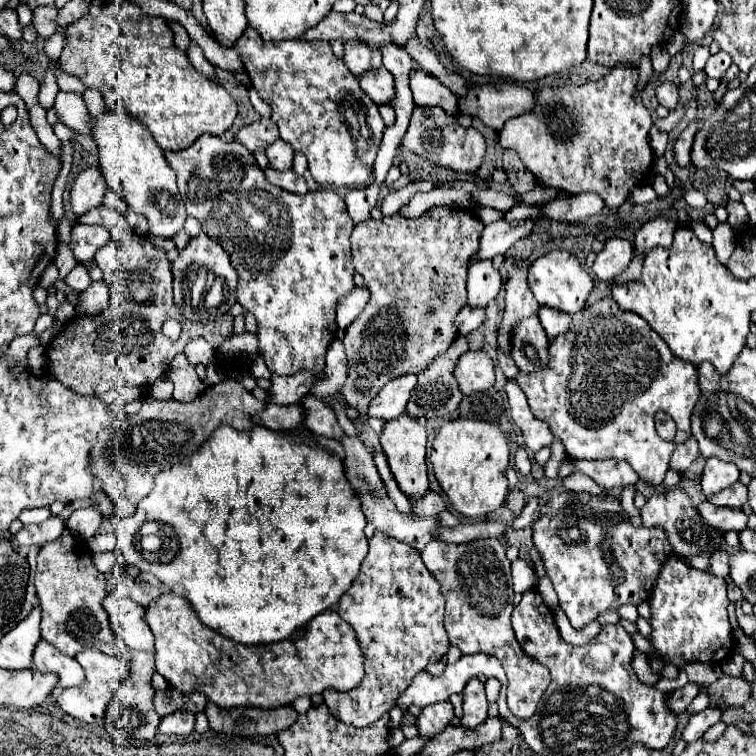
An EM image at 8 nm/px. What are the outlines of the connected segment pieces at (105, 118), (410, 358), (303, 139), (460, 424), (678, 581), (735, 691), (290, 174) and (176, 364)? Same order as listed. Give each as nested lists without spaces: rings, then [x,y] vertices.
[[[125,109],[117,111],[105,111],[99,117],[89,117],[91,123],[91,135],[97,145],[99,163],[109,169],[117,169],[117,177],[121,181],[121,199],[127,203],[129,209],[135,213],[145,215],[149,221],[149,233],[171,237],[179,229],[183,229],[183,223],[187,219],[177,185],[175,185],[175,173],[167,165],[163,151],[155,143],[151,131],[133,119]]]
[[[435,205],[415,219],[391,215],[383,217],[381,221],[369,219],[369,223],[355,225],[351,235],[353,265],[355,271],[363,275],[365,287],[369,289],[371,297],[361,315],[345,329],[343,345],[349,369],[341,393],[345,395],[347,403],[361,415],[367,413],[371,399],[387,381],[405,373],[421,373],[427,363],[443,353],[457,337],[453,319],[467,299],[465,263],[479,249],[481,231],[483,223],[473,215],[473,211],[447,205]]]
[[[247,29],[237,41],[235,49],[243,59],[243,67],[249,73],[251,85],[257,89],[259,97],[271,105],[273,121],[279,127],[279,137],[289,143],[295,151],[305,153],[309,161],[309,171],[319,185],[337,187],[361,187],[369,181],[373,173],[373,161],[379,151],[379,143],[385,131],[385,123],[379,115],[377,105],[359,87],[357,77],[337,59],[325,41],[305,41],[305,39],[285,39],[277,43],[265,43],[255,29]]]
[[[473,419],[443,423],[433,441],[429,459],[443,493],[457,513],[469,519],[479,519],[497,511],[505,503],[509,493],[505,477],[505,469],[509,465],[509,445],[495,425]]]
[[[671,555],[665,563],[663,569],[657,577],[657,583],[653,587],[651,599],[651,635],[649,635],[649,643],[651,643],[651,669],[661,677],[661,667],[663,665],[675,665],[675,667],[683,667],[687,663],[719,663],[723,661],[731,649],[733,649],[733,641],[731,641],[731,625],[729,625],[729,617],[727,617],[727,585],[723,577],[713,577],[707,575],[705,571],[699,571],[691,565],[687,565],[681,557]]]
[[[723,675],[715,683],[705,687],[705,693],[709,693],[711,705],[719,709],[729,709],[729,707],[739,707],[749,699],[749,689],[751,685],[743,677],[729,677]]]
[[[271,167],[265,169],[265,177],[269,179],[269,183],[289,191],[289,193],[297,193],[297,195],[305,195],[309,189],[305,185],[305,179],[301,175],[297,175],[295,171],[273,171]]]
[[[177,355],[169,367],[169,379],[173,381],[175,385],[175,391],[173,391],[173,399],[179,401],[179,403],[189,403],[193,401],[203,389],[203,381],[197,377],[195,373],[195,367],[187,361],[185,355]]]

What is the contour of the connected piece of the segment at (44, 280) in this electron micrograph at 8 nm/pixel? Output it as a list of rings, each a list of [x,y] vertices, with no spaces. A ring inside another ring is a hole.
[[[49,265],[49,267],[45,269],[45,273],[41,275],[41,279],[39,279],[39,285],[47,289],[49,285],[53,285],[53,283],[57,281],[57,277],[59,277],[59,271],[57,271],[57,267],[55,267],[55,265]]]

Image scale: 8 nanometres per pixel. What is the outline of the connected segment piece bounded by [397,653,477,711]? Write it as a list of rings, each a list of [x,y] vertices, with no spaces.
[[[473,653],[473,655],[463,655],[457,663],[447,665],[445,671],[443,671],[443,675],[439,675],[439,677],[429,675],[427,671],[421,671],[421,675],[417,675],[417,679],[413,679],[413,683],[403,691],[401,699],[397,699],[397,707],[399,707],[401,711],[409,709],[411,705],[423,709],[423,707],[427,707],[427,705],[433,705],[433,703],[439,703],[439,701],[447,701],[453,693],[461,693],[463,687],[467,685],[467,681],[469,681],[471,677],[475,677],[475,673],[477,673],[477,653]]]

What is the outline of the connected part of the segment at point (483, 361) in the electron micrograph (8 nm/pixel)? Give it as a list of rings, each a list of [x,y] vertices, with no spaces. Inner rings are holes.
[[[467,351],[455,367],[455,379],[463,395],[487,391],[495,383],[493,361],[485,351]]]

